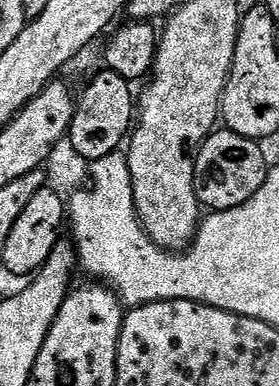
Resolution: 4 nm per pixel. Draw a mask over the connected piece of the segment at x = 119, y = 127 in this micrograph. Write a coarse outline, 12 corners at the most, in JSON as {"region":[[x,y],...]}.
{"region":[[100,70],[78,97],[69,137],[88,162],[124,147],[132,81]]}

